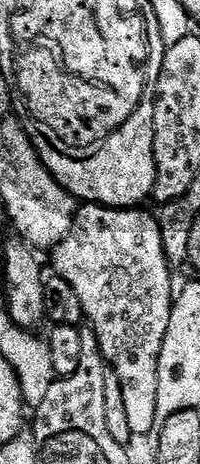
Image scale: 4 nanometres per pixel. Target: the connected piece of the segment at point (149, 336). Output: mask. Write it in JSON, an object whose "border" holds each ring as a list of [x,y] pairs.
{"border":[[[87,203],[79,206],[74,216],[72,229],[64,237],[64,241],[60,241],[52,248],[52,256],[54,255],[54,269],[52,271],[55,276],[68,281],[68,284],[72,285],[73,289],[76,289],[76,294],[83,303],[83,313],[98,337],[102,355],[106,358],[107,364],[112,368],[113,374],[117,375],[120,382],[122,382],[122,388],[124,389],[124,414],[128,416],[128,425],[132,429],[132,433],[150,435],[155,430],[154,427],[156,425],[156,397],[159,388],[158,362],[160,361],[161,347],[164,345],[165,334],[168,331],[169,317],[175,303],[176,287],[174,289],[174,283],[170,280],[172,264],[166,258],[161,222],[155,216],[153,219],[148,212],[142,210],[146,209],[103,207],[101,203]]]}

